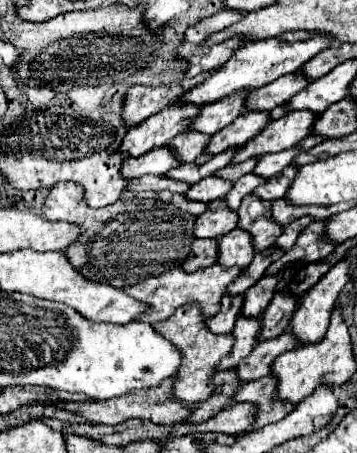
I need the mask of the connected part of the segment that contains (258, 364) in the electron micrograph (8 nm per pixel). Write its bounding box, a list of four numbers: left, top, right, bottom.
[236,333,296,383]

